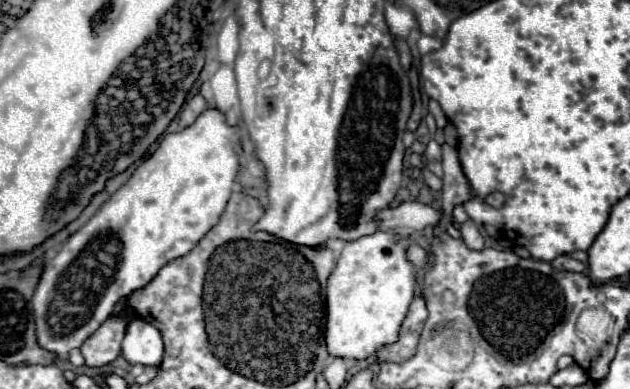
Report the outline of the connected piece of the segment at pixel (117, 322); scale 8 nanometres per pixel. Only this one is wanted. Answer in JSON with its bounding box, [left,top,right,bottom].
[81,316,127,368]

